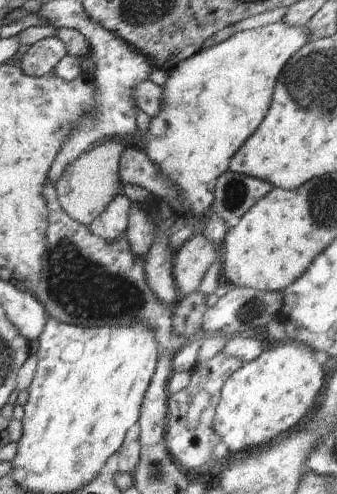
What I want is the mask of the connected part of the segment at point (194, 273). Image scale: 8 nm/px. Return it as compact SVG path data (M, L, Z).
M197 235L184 242L175 252L172 276L176 287L188 296L198 291L206 270L219 257L218 246L212 244L206 236Z

